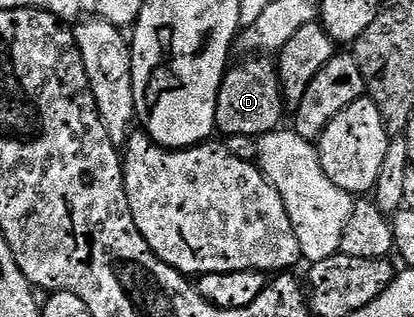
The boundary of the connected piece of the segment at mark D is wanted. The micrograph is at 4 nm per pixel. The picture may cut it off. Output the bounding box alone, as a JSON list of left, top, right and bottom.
[215,56,284,140]

